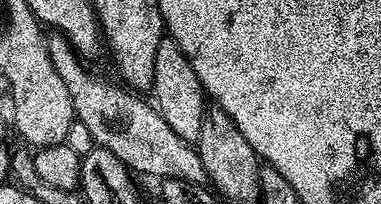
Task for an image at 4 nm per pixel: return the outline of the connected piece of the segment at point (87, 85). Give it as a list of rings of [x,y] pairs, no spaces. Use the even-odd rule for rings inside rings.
[[[58,34],[52,37],[49,40],[49,51],[53,66],[57,74],[61,74],[61,82],[69,86],[76,121],[88,128],[98,147],[117,154],[117,158],[121,158],[121,162],[138,175],[140,172],[143,176],[159,176],[160,181],[181,178],[181,182],[201,185],[208,183],[207,171],[205,166],[201,166],[198,147],[185,142],[183,138],[177,138],[165,118],[161,118],[154,103],[147,101],[146,104],[142,95],[126,87],[114,88],[111,84],[102,84],[83,65],[86,63],[66,37]]]

